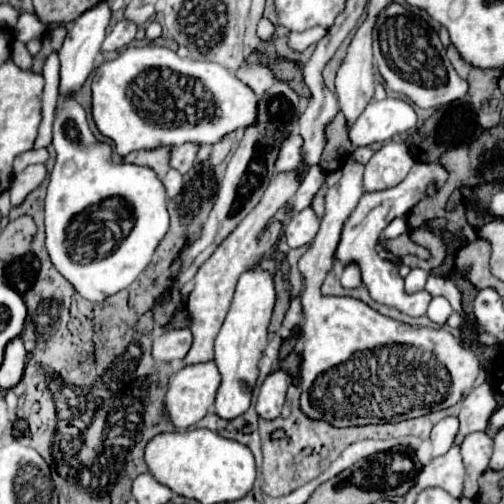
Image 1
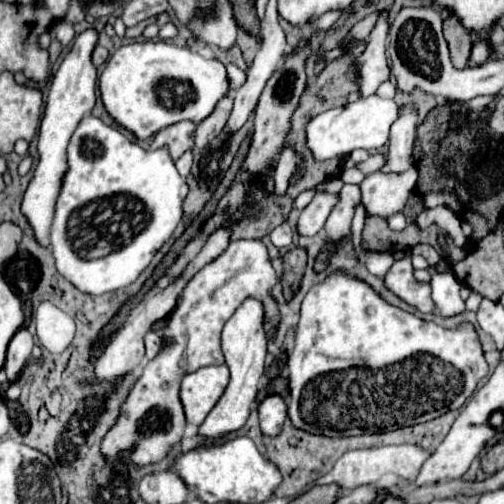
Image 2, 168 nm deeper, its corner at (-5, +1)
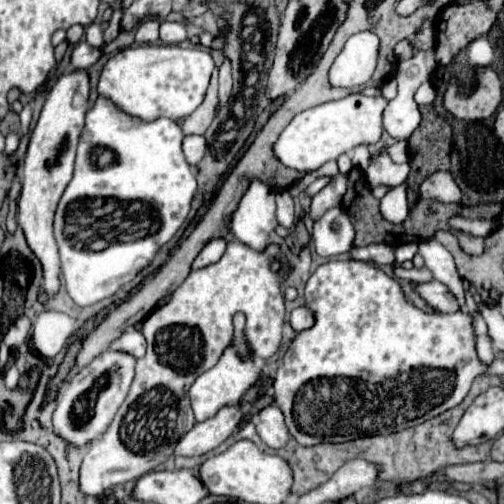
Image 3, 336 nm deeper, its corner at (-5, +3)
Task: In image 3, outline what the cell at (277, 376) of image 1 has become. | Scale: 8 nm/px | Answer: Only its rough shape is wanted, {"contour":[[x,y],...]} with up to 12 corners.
{"contour":[[278,405],[256,415],[260,439],[280,449],[290,433]]}

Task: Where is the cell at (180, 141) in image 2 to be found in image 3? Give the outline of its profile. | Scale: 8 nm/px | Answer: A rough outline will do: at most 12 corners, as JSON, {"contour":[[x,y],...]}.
{"contour":[[214,73],[204,103],[180,121],[184,135],[204,135],[216,115],[218,77]]}

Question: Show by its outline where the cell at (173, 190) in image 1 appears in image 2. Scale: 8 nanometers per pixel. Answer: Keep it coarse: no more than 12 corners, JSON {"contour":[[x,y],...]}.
{"contour":[[188,149],[178,161],[176,169],[182,177],[190,173],[192,149]]}

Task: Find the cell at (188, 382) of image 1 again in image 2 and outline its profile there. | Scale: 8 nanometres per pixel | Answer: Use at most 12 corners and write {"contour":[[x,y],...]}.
{"contour":[[226,365],[202,367],[182,379],[186,419],[200,425],[222,397]]}

